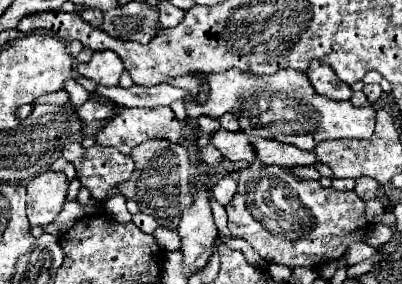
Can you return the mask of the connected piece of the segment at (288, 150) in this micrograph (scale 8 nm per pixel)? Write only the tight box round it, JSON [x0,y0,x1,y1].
[250,138,318,168]

